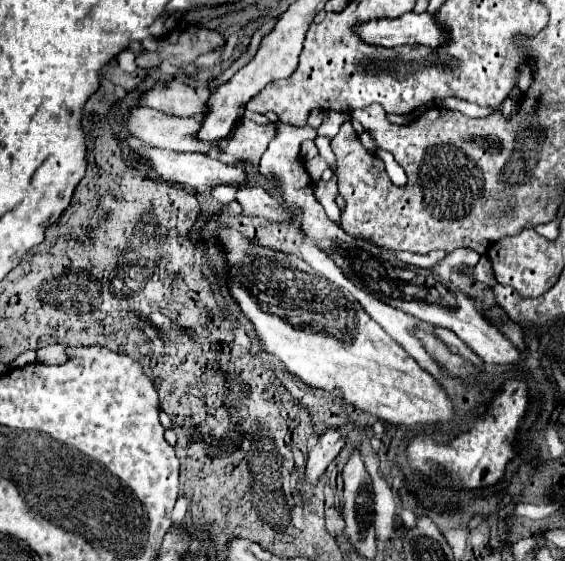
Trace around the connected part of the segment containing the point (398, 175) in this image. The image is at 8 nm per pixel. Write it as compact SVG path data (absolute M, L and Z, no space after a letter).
M380 148L376 149L376 154L383 160L385 171L393 184L397 186L404 186L407 183L407 176L403 168L395 161L393 155Z

